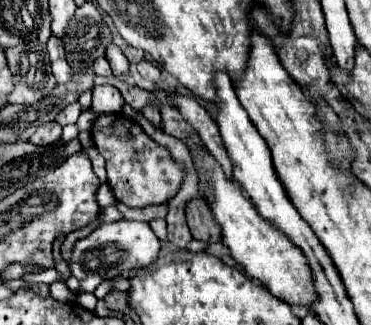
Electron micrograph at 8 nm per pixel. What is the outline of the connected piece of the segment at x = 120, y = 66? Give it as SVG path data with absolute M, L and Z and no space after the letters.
M109 44L109 46L107 46L107 52L105 52L105 58L109 60L109 64L111 64L111 68L113 68L113 76L119 76L119 74L123 74L123 72L129 70L129 62L127 62L127 58L125 58L125 54L121 52L119 46Z

